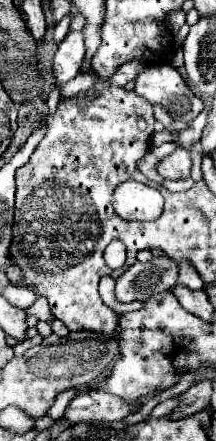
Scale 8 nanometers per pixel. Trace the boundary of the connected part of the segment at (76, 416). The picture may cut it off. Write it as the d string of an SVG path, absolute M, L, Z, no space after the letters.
M85 390L79 392L67 406L65 418L69 422L111 422L111 420L123 420L129 416L129 402L121 400L119 396L113 396L109 392L101 390Z

